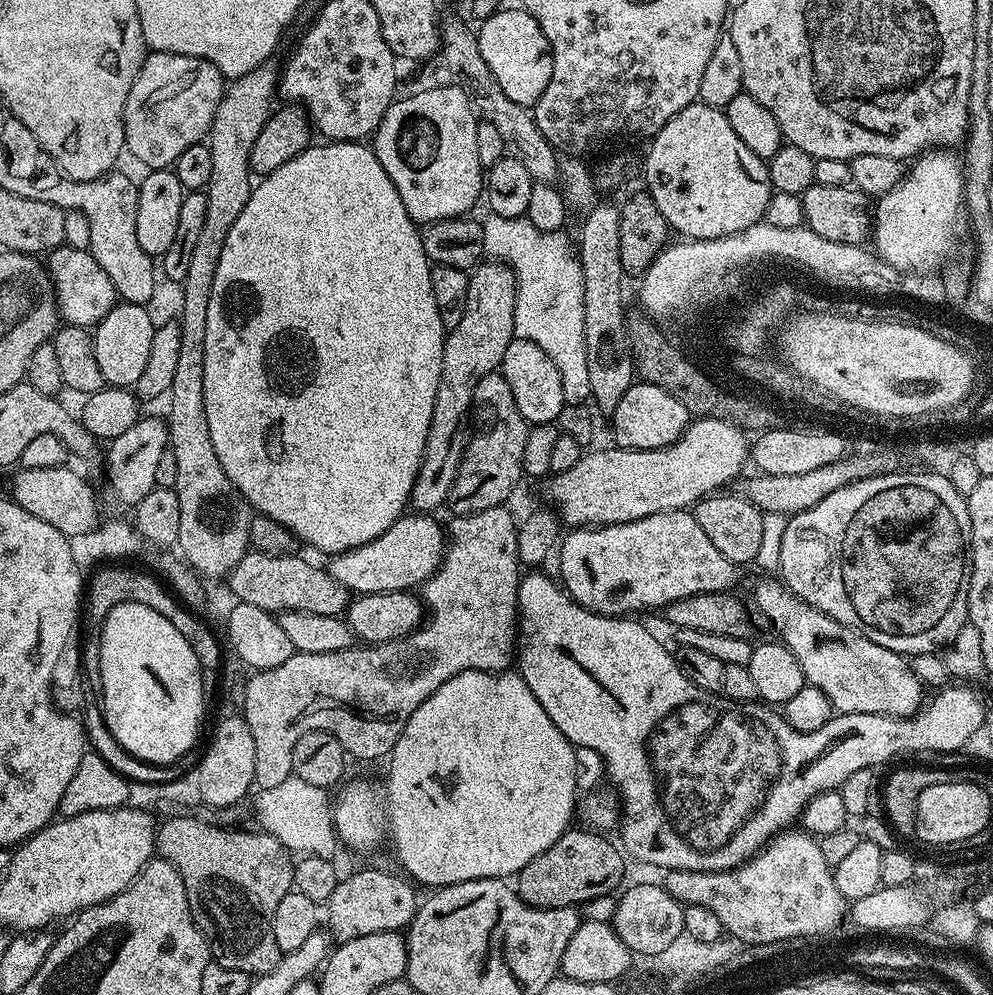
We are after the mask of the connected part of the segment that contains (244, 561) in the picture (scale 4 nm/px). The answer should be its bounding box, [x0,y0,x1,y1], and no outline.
[226,550,350,616]

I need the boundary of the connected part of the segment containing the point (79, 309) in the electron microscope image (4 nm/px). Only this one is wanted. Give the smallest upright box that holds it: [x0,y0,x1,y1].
[46,246,118,329]

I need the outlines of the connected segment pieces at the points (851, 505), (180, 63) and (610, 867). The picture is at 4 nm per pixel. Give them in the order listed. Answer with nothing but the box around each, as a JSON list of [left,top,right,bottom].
[[779,471,972,658],[124,51,225,170],[514,830,625,908]]

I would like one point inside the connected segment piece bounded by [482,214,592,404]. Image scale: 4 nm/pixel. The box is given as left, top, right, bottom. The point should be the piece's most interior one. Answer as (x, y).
(549, 311)

